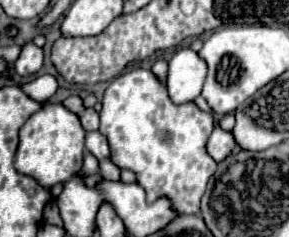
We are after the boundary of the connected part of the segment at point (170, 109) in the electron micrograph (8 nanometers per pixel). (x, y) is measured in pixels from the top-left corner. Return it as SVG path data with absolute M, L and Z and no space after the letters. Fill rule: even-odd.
M143 68L121 74L109 84L99 114L101 114L99 132L105 134L107 140L111 142L111 160L119 168L127 168L137 174L137 182L147 192L147 200L153 202L159 196L169 196L173 200L175 210L179 210L179 214L197 214L205 186L217 168L217 162L205 150L205 142L213 130L211 114L201 112L193 102L181 106L173 104L167 94L167 88L155 78L151 70L143 70Z

